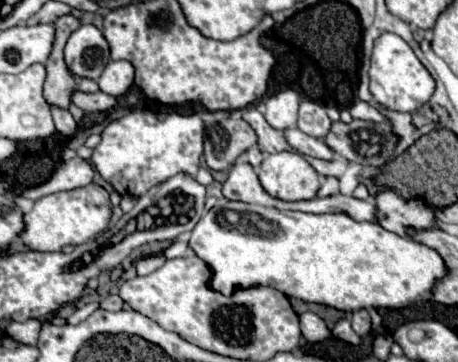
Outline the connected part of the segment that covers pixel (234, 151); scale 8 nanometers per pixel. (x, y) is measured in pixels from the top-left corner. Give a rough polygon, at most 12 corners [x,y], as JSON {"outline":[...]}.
{"outline":[[202,112],[204,158],[228,170],[258,142],[250,124],[228,112]]}

